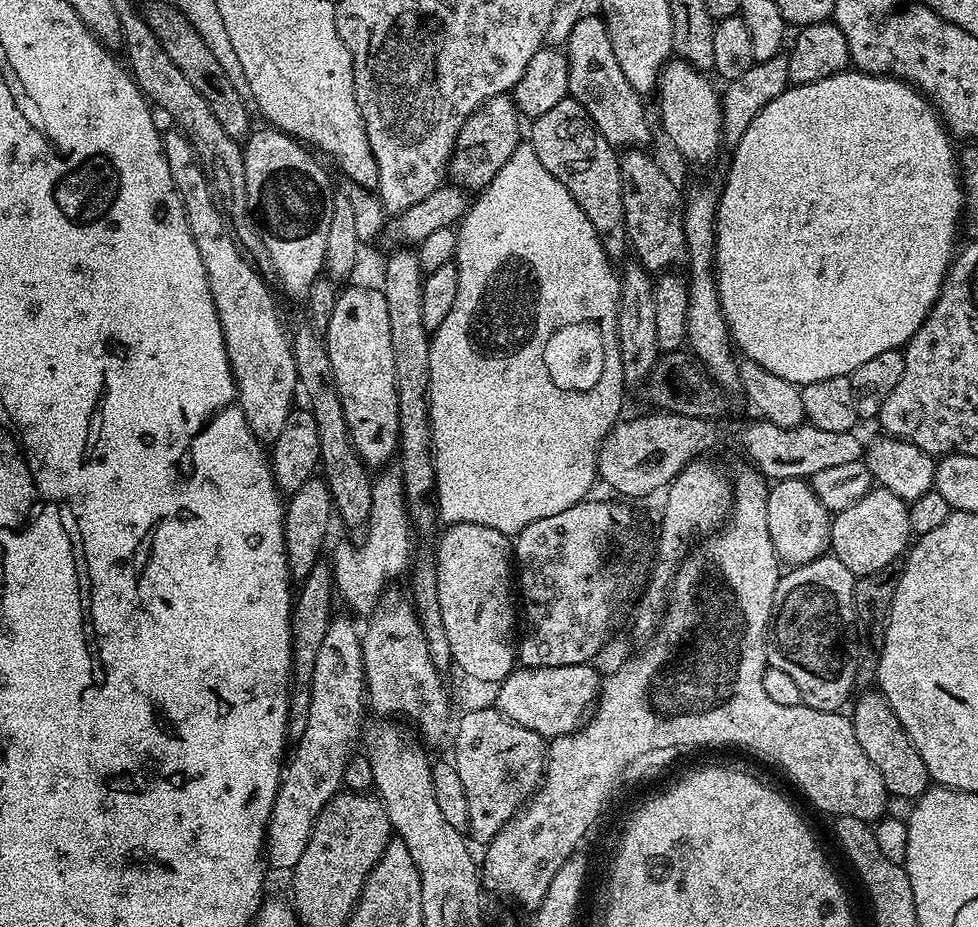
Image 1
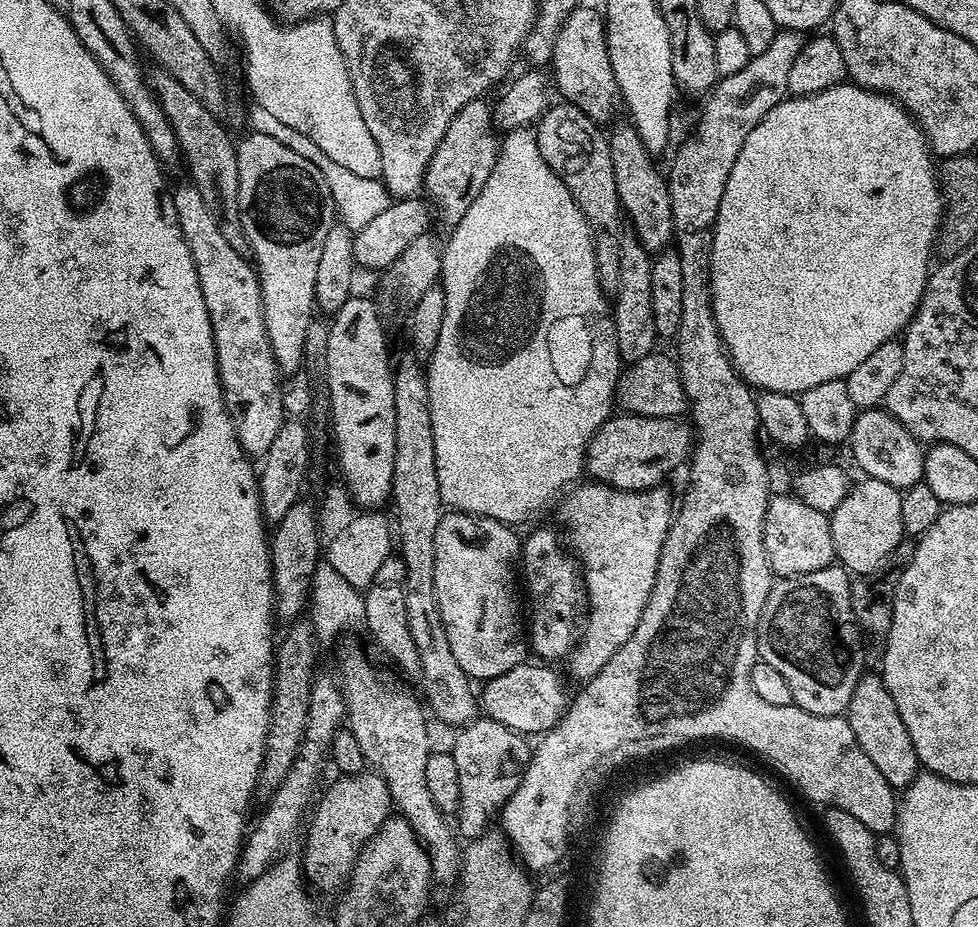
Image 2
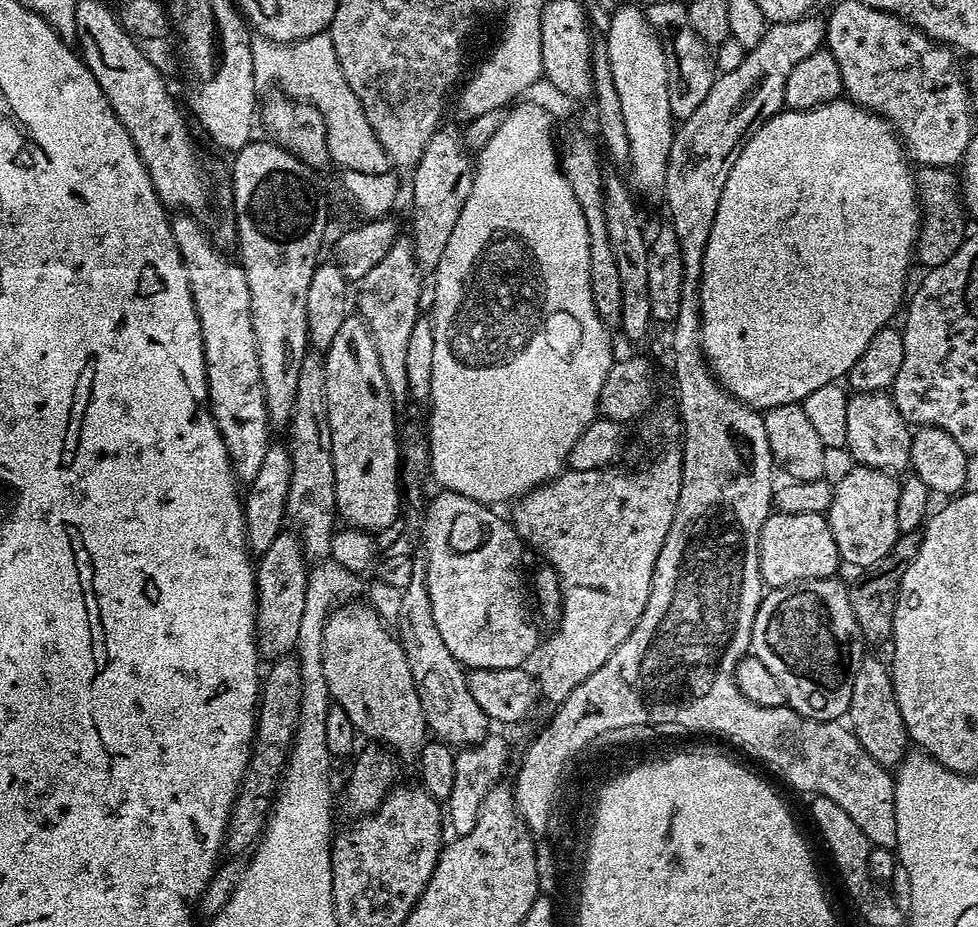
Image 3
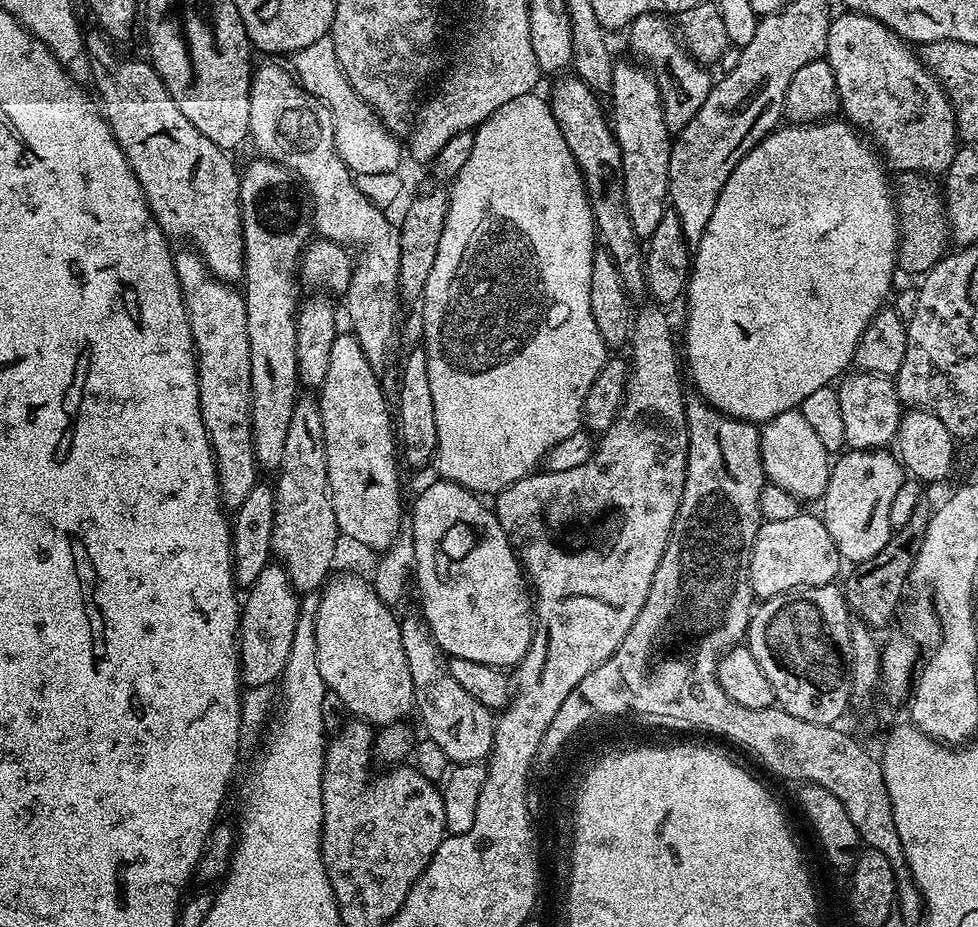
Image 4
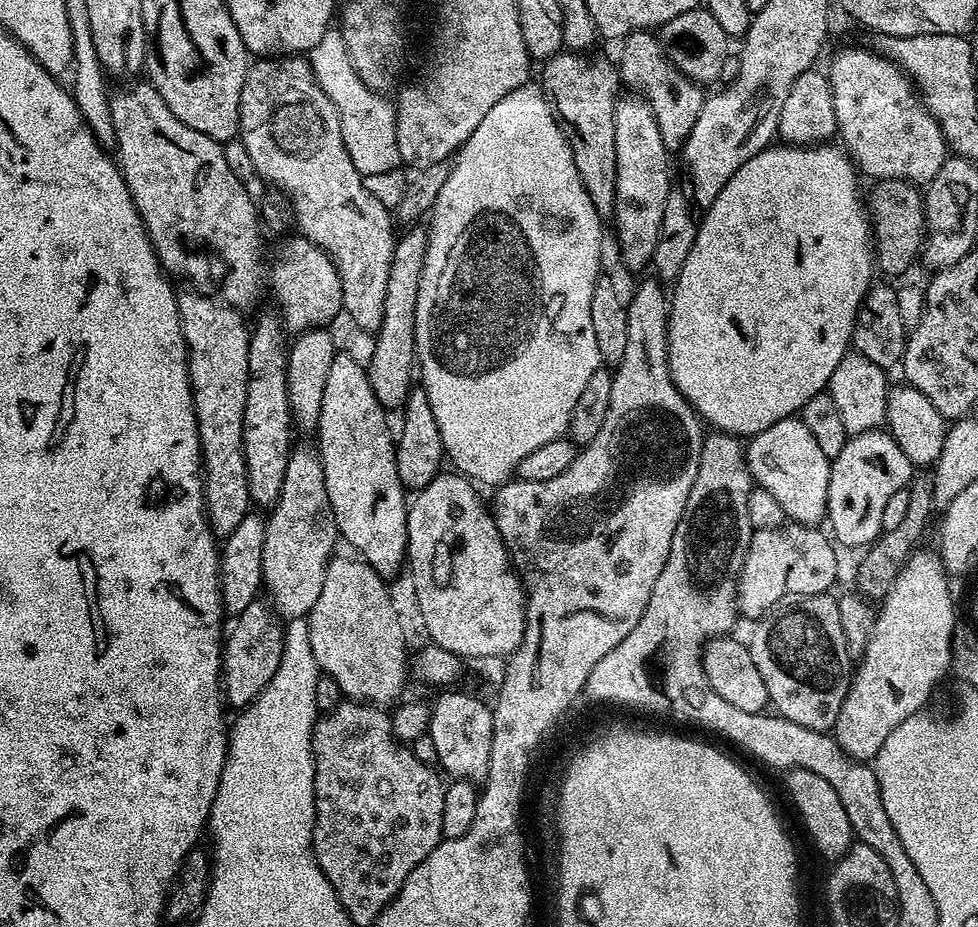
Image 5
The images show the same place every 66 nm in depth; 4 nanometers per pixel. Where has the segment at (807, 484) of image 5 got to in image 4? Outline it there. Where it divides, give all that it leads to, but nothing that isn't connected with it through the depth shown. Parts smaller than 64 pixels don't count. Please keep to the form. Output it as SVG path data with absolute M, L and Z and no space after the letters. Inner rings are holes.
M798 410L778 414L760 428L760 457L765 477L791 496L804 502L815 496L816 499L823 497L828 485L830 454Z

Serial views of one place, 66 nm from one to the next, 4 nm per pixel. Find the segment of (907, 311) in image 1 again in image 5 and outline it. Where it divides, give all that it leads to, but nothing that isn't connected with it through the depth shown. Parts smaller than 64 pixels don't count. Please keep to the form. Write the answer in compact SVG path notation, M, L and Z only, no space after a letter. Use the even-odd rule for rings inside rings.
M821 142L815 146L769 146L763 148L758 154L754 154L754 158L750 158L750 162L746 162L738 170L734 170L734 178L730 178L730 182L726 182L726 186L722 186L722 190L718 194L718 198L714 198L714 202L703 213L702 219L699 221L696 237L694 238L694 246L690 246L690 255L686 258L686 266L682 266L682 274L674 282L673 290L670 292L670 307L668 309L668 365L670 366L670 374L674 386L678 386L678 390L685 398L688 404L695 410L696 415L700 417L705 425L711 426L717 432L727 432L729 436L737 438L751 438L757 436L762 430L766 430L766 426L774 426L774 422L786 420L795 417L806 406L806 402L810 402L810 398L814 398L820 392L825 391L830 382L830 378L834 374L834 366L838 366L838 362L842 362L842 358L849 351L852 343L852 331L856 328L856 315L860 309L860 304L864 300L869 288L874 283L874 241L870 235L870 217L866 211L865 201L862 199L862 188L860 192L860 180L858 169L852 163L852 157L844 151L843 147L837 146L832 142Z

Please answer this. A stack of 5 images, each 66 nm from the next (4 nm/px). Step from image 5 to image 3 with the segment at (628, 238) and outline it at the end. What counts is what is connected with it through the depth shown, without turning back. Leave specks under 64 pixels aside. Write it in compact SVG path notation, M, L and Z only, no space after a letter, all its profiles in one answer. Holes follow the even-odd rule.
M628 4L617 7L611 13L612 21L608 24L608 61L610 62L610 74L614 78L614 87L618 90L618 98L622 101L622 118L626 121L626 135L630 137L630 158L628 164L632 168L631 183L641 188L648 196L663 197L664 183L666 182L666 162L670 158L670 146L674 121L670 110L670 90L668 89L668 77L670 75L670 61L665 45L660 45L661 37L653 28L645 9L635 8Z

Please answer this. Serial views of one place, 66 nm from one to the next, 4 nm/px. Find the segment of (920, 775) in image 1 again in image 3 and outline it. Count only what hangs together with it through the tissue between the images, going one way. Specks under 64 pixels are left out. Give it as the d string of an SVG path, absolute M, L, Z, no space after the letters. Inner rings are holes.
M872 654L865 655L864 659L856 664L854 674L854 690L850 690L850 706L846 713L847 727L858 738L858 742L874 758L874 762L885 766L899 765L909 747L908 728L902 722L900 704L894 694L892 674L887 663L884 664Z

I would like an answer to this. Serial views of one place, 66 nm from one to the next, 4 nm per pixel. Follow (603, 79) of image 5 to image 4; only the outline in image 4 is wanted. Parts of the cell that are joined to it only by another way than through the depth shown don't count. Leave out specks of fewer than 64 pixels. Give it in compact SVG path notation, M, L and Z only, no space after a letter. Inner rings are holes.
M564 74L557 80L560 81L553 86L550 95L552 113L560 123L574 162L580 167L580 177L584 179L584 192L592 207L599 243L612 255L613 262L618 266L622 286L628 291L629 297L643 297L646 292L646 256L634 230L634 222L630 222L630 210L626 210L622 154L616 145L613 125L606 115L605 105L604 108L600 105L601 97L585 80L575 74Z

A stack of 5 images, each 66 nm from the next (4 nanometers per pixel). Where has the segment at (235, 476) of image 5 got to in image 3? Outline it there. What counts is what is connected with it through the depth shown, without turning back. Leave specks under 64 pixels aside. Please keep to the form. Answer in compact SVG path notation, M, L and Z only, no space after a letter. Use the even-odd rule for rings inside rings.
M192 214L173 215L172 233L178 252L182 254L186 266L186 278L190 278L190 290L194 298L194 306L198 314L198 322L202 326L202 344L206 358L206 382L208 383L208 404L212 408L212 417L222 434L222 442L226 442L228 457L232 463L232 473L236 475L241 485L247 486L258 475L262 461L266 459L266 450L270 443L270 425L268 411L264 401L262 374L258 366L258 346L254 338L254 322L250 306L250 286L246 282L244 269L235 259L232 260L221 249L216 247L216 241L199 224Z

